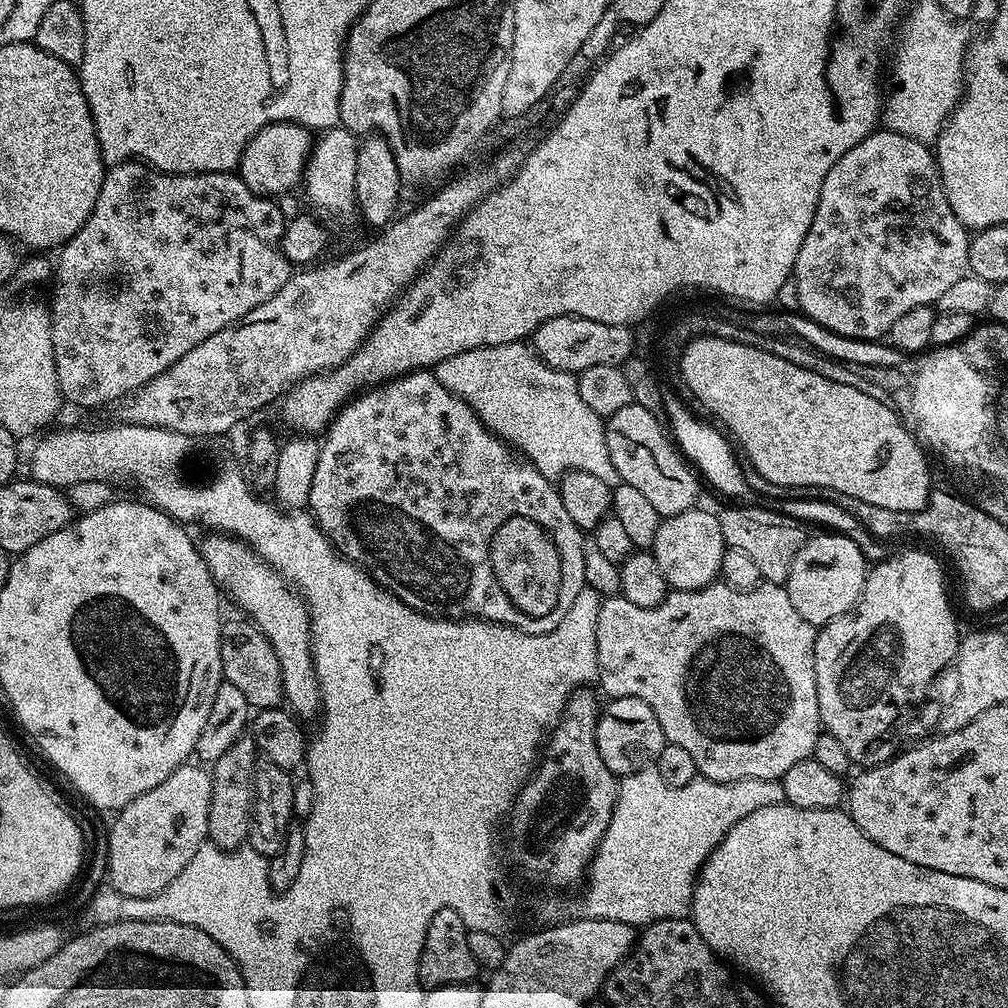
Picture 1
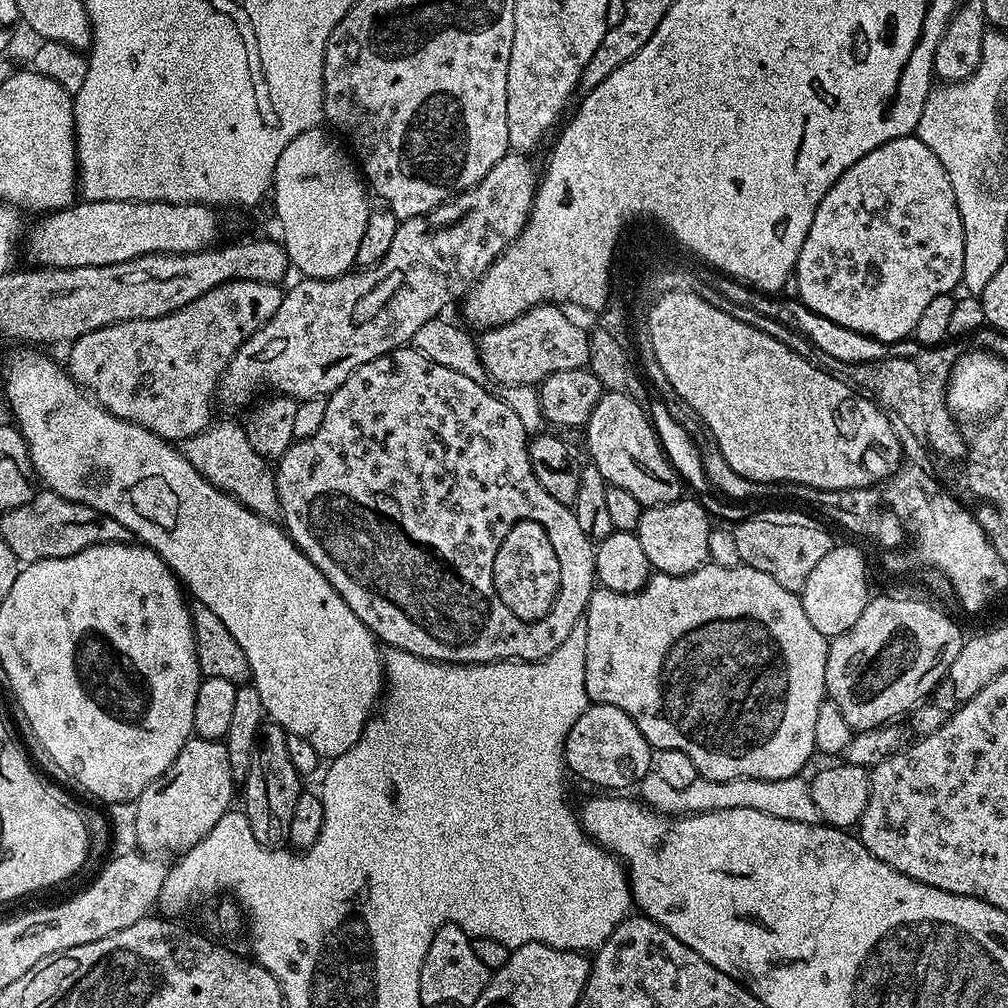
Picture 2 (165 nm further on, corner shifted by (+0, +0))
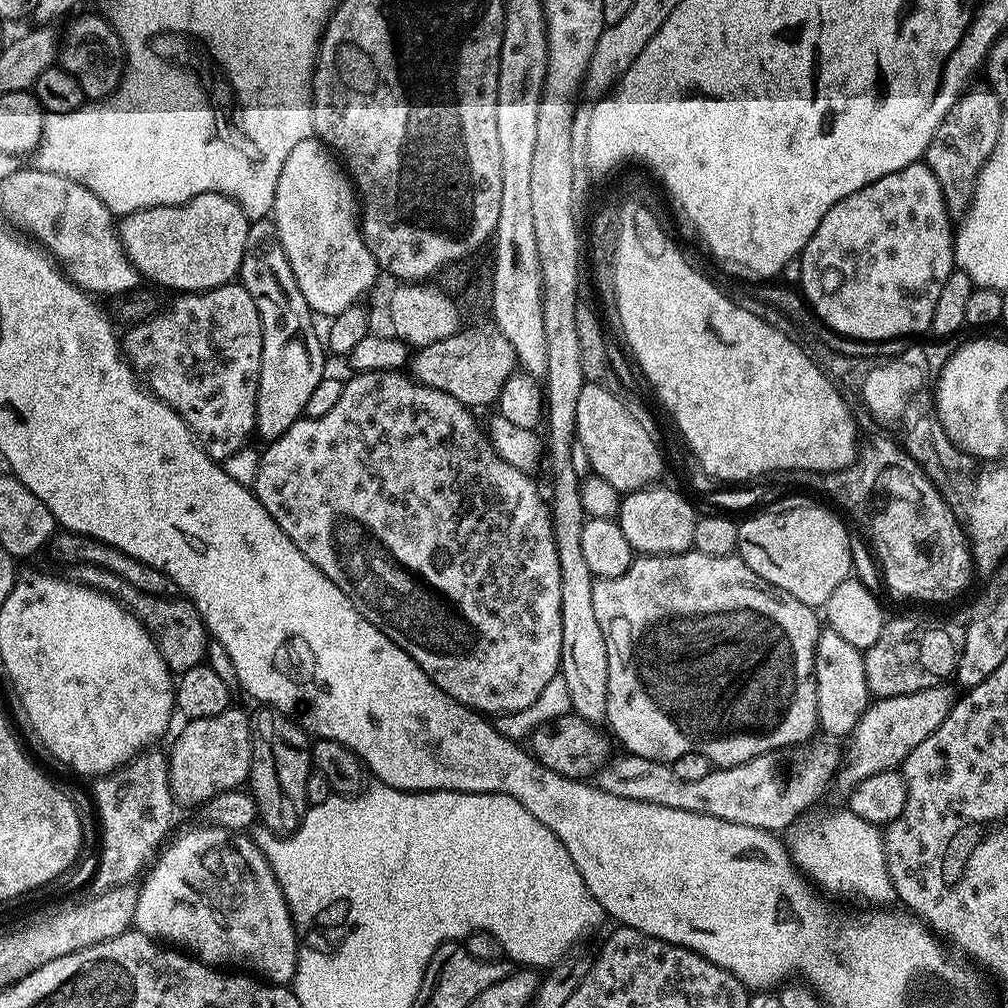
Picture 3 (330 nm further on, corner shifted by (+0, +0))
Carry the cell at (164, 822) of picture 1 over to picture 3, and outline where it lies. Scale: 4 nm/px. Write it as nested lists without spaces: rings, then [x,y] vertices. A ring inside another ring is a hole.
[[[236,706],[214,718],[187,721],[167,753],[168,778],[173,797],[184,804],[203,805],[219,792],[239,789],[248,779],[252,761],[252,726],[249,713]]]

